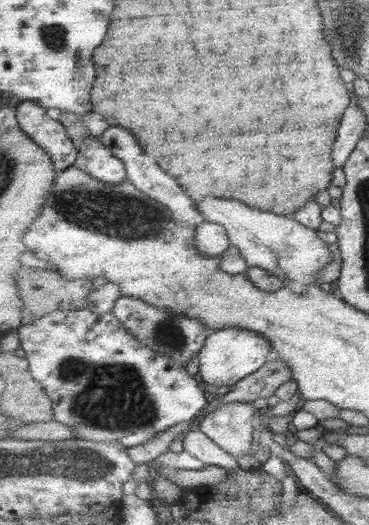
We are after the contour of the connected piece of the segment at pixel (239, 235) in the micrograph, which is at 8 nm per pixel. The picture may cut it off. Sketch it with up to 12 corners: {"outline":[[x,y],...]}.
{"outline":[[207,197],[250,267],[299,295],[333,261],[317,230],[291,216]]}

